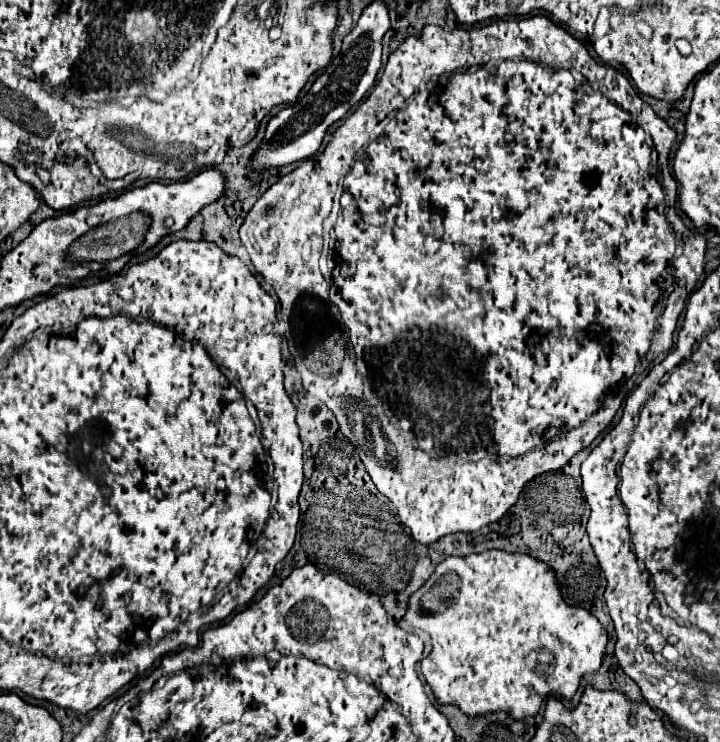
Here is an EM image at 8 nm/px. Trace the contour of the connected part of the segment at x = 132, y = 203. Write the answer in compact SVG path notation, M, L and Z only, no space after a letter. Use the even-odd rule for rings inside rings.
M209 168L209 170L203 170L199 172L197 176L185 180L185 182L171 182L171 184L161 184L161 182L151 182L143 188L135 188L135 190L127 190L123 192L119 198L103 198L99 204L95 204L95 214L99 214L99 222L105 224L107 220L115 220L117 216L127 216L131 212L137 212L137 210L143 210L147 212L153 222L151 222L151 228L147 230L147 238L143 242L143 253L147 252L149 248L153 248L163 236L167 234L173 234L173 232L179 232L183 230L189 220L205 206L217 202L223 192L225 192L225 176L223 172L219 172L217 168ZM165 218L173 218L175 224L171 228L165 228Z

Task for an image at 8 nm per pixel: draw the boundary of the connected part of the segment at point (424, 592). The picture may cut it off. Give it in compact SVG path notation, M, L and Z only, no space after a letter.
M487 550L481 554L469 554L465 558L446 557L435 567L433 576L411 596L404 618L406 617L409 618L409 622L413 626L425 626L425 632L433 640L433 650L427 658L423 658L421 672L425 676L427 684L433 688L437 702L439 704L457 704L469 716L507 710L507 712L511 712L513 718L527 718L527 716L535 716L541 708L541 702L547 700L549 696L573 698L573 694L579 688L581 676L587 672L599 670L599 666L603 662L603 654L605 654L605 644L607 644L607 634L605 634L603 626L597 622L597 618L591 616L589 610L579 608L579 606L569 606L561 598L561 590L555 582L555 574L545 562L541 562L533 556L527 556L527 554L509 554L503 550Z

